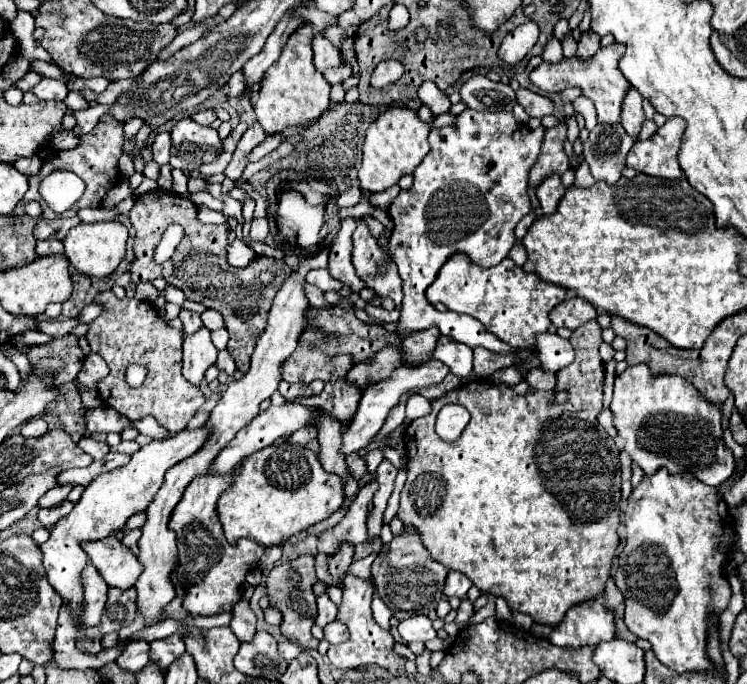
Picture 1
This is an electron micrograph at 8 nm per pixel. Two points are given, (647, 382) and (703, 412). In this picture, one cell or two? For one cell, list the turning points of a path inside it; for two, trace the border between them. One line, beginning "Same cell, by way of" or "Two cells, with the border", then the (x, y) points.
Same cell, by way of (666, 403), (702, 408)

